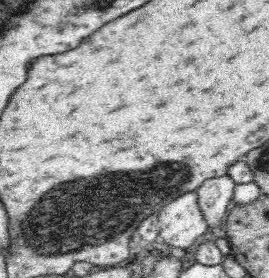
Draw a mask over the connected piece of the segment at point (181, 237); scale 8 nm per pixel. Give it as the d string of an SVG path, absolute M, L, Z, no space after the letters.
M196 190L182 193L159 211L160 237L169 247L192 247L198 237L208 235L209 225L198 205Z

